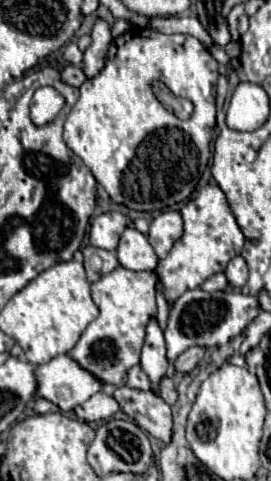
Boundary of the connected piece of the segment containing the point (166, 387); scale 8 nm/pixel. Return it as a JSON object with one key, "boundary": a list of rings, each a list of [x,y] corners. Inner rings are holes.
{"boundary":[[[163,377],[163,379],[159,381],[159,395],[161,395],[169,405],[175,403],[177,393],[175,393],[175,383],[173,383],[171,377]]]}

